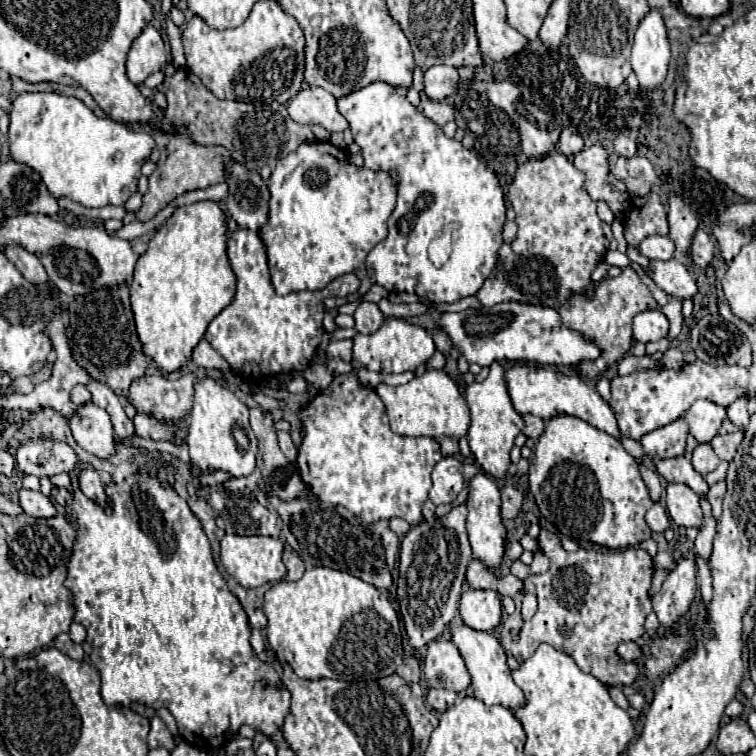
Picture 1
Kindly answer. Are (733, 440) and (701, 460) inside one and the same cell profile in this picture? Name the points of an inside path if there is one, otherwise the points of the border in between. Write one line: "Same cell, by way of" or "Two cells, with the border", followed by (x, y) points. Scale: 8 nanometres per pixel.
Two cells, with the border (710, 443), (712, 445), (713, 451), (718, 455), (718, 458), (720, 458), (721, 461)

